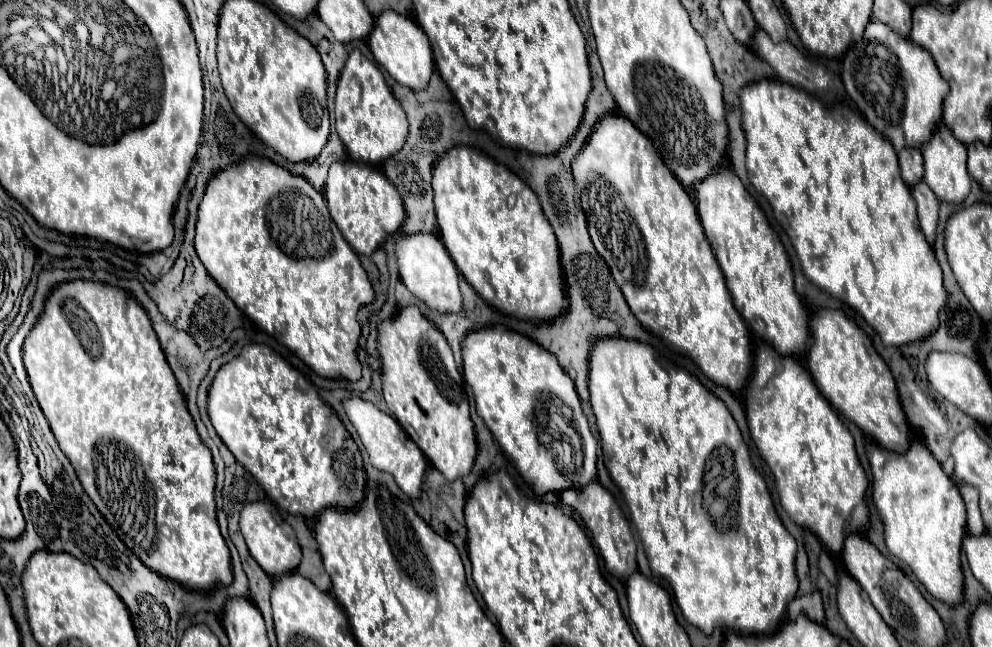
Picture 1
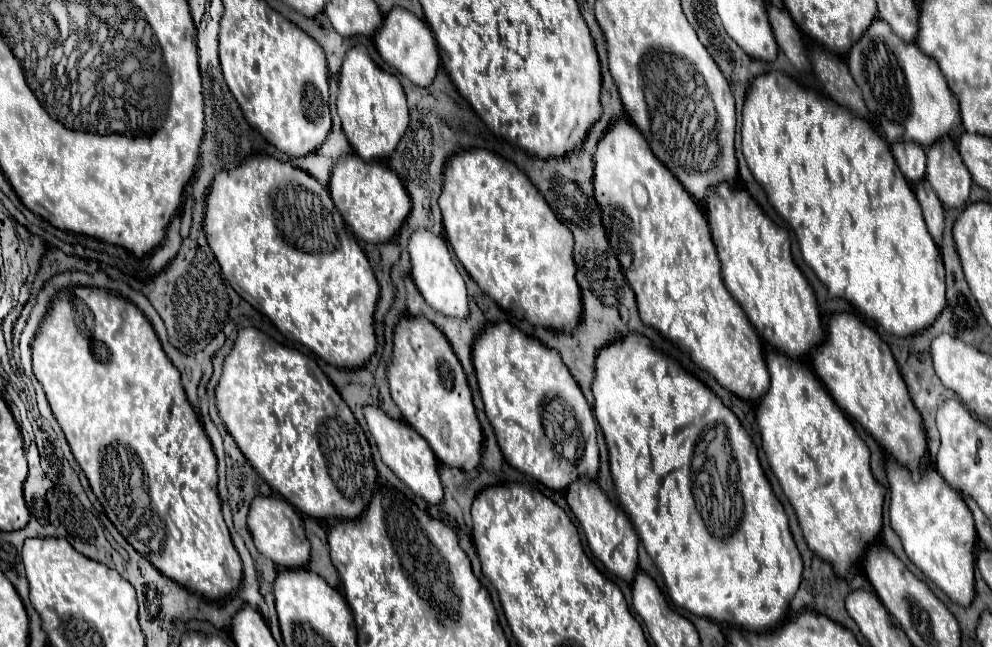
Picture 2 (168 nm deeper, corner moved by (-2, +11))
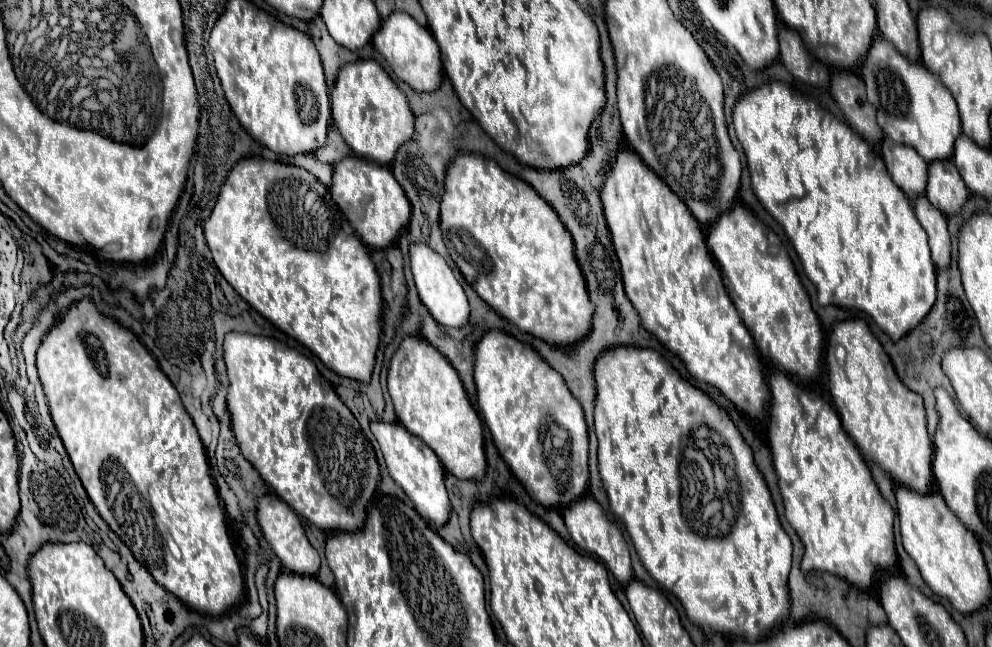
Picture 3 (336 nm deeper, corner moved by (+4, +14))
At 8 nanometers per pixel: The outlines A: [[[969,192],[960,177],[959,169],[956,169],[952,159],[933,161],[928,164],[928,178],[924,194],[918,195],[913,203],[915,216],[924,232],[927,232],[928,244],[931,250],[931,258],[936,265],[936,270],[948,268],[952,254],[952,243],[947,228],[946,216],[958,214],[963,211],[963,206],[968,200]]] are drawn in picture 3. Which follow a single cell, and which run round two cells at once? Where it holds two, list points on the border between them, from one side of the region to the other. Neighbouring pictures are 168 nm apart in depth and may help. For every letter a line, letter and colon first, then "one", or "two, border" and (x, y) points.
A: two, border (925, 193), (926, 198), (946, 215)

